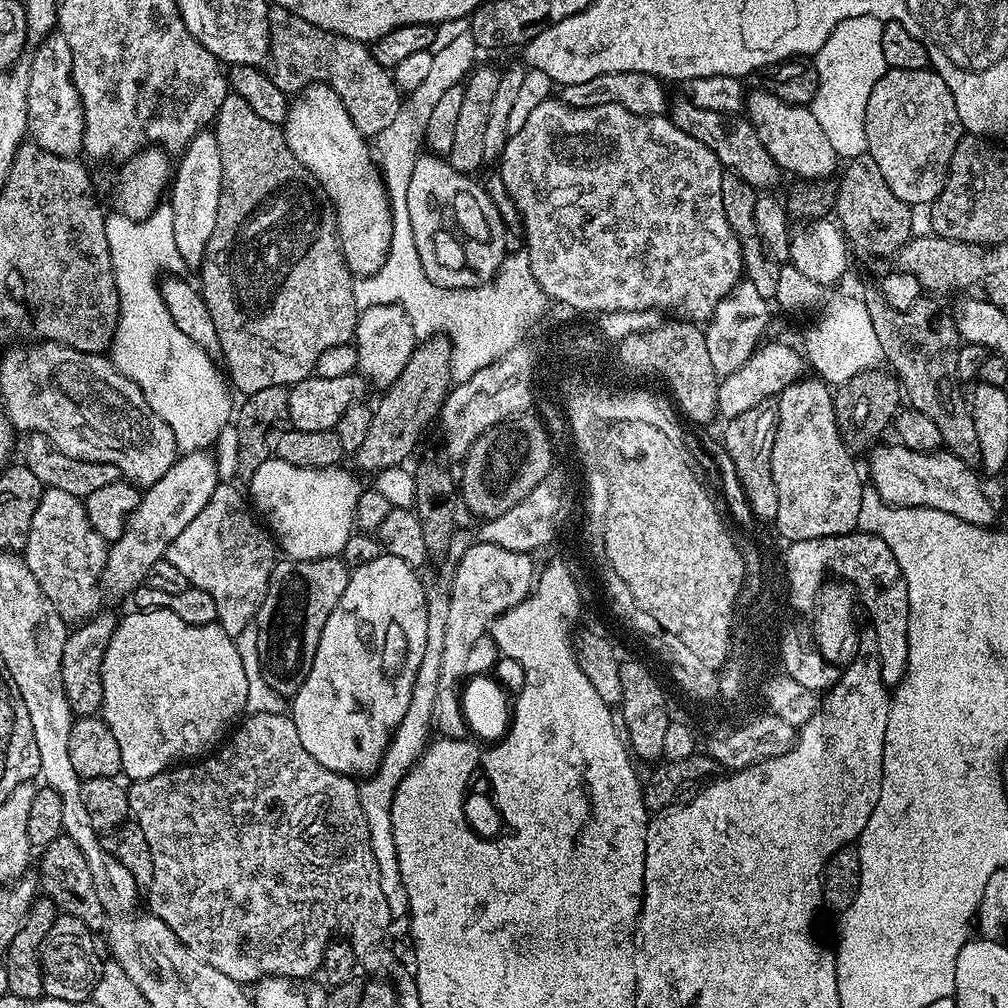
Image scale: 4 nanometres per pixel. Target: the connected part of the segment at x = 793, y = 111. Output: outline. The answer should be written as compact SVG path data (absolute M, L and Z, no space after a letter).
M749 91L746 96L746 119L752 123L758 138L762 138L762 146L774 158L774 162L785 173L793 172L793 177L802 180L826 179L838 168L838 158L834 154L834 146L830 138L822 131L818 118L814 118L811 107L782 102L772 92Z

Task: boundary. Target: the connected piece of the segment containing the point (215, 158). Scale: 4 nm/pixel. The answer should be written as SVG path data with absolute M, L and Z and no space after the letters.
M200 133L183 149L177 168L175 165L168 206L173 211L174 244L187 269L199 269L204 263L206 246L214 234L218 220L218 201L221 198L222 158L211 133Z

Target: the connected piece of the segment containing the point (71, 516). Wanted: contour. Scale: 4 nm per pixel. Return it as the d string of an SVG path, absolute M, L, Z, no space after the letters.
M57 488L44 489L42 502L34 512L34 522L30 522L28 544L22 555L39 586L56 604L57 611L65 621L83 622L96 615L101 607L100 592L108 550L109 545L102 534L90 526L90 518L81 497L66 494L66 490Z

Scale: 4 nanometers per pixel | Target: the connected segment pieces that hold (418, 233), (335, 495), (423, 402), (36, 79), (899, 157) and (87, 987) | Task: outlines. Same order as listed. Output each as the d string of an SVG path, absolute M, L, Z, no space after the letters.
M431 154L417 156L414 162L414 174L410 174L410 187L406 190L406 210L410 213L410 230L414 230L414 246L418 246L418 258L422 258L422 270L426 270L426 278L430 278L430 282L443 288L476 288L480 284L488 283L496 275L496 271L502 267L504 257L509 251L510 237L504 228L504 220L500 216L498 206L494 206L494 202L490 202L490 194L486 194L483 183L479 179L472 179L476 178L450 166L445 157Z
M273 458L262 462L262 466L258 466L258 470L254 470L254 474L247 484L246 492L250 497L251 507L262 517L263 523L274 537L279 551L287 559L317 560L341 555L346 546L346 538L350 535L350 518L355 517L356 503L362 491L362 484L359 484L344 469L344 466L303 468L302 466L290 466L290 462L282 462Z
M441 335L421 339L410 354L410 362L406 362L406 370L398 374L396 381L381 395L384 397L374 404L366 442L362 442L354 454L357 466L375 474L384 468L403 465L404 459L415 450L428 420L435 421L439 417L440 407L453 384L452 343Z
M53 34L45 38L41 44L35 45L36 52L30 59L28 70L28 132L31 139L42 150L50 150L50 154L59 156L79 157L84 151L84 111L82 98L72 81L72 55L66 38Z
M931 67L922 70L889 68L882 74L882 78L878 78L878 82L874 82L874 90L870 90L870 98L866 102L867 155L872 156L874 162L878 162L878 170L882 170L882 178L886 178L886 186L890 186L890 190L894 190L894 198L902 198L902 202L906 202L910 206L917 206L916 204L931 205L932 201L938 198L938 194L942 194L944 183L950 178L948 167L951 164L953 167L954 157L960 147L960 137L963 135L965 135L964 123L958 118L958 106L954 106L954 94L950 94L950 86L946 86L946 82L942 82L942 78Z
M57 915L54 926L50 926L50 934L46 934L40 947L44 996L58 998L62 1002L91 1000L102 967L102 959L100 960L100 952L96 949L92 932L93 929L82 922L82 918Z

